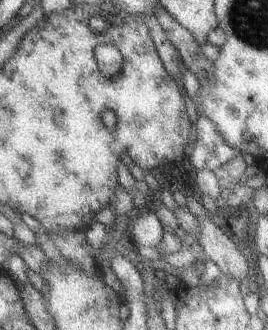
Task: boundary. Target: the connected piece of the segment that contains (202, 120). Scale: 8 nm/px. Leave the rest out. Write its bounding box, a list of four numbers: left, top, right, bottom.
[186,113,243,170]

